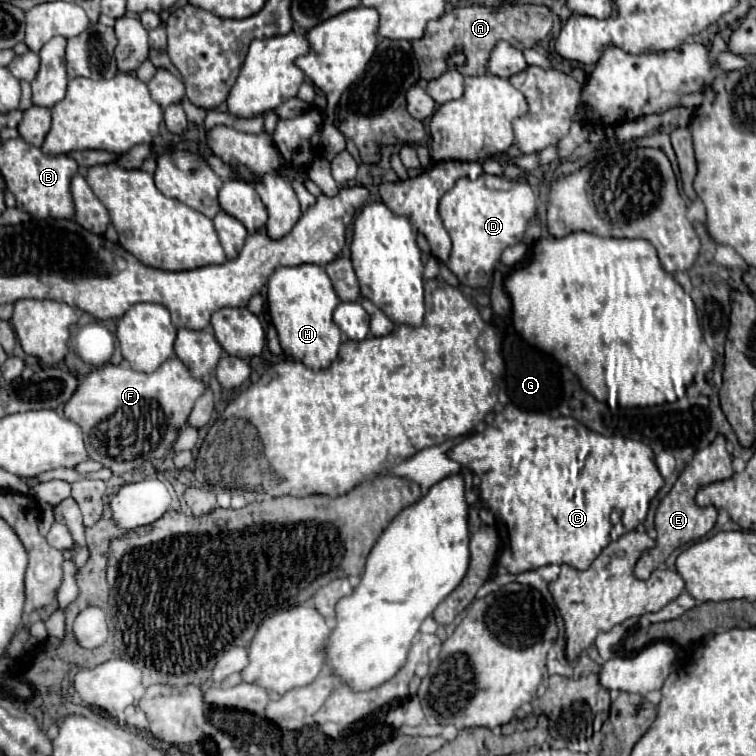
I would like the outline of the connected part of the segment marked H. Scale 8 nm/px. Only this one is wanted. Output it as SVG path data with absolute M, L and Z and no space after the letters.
M317 264L279 266L267 284L267 304L277 328L283 352L309 368L327 368L337 358L341 346L341 330L333 322L333 310L339 306L337 292L327 272Z

